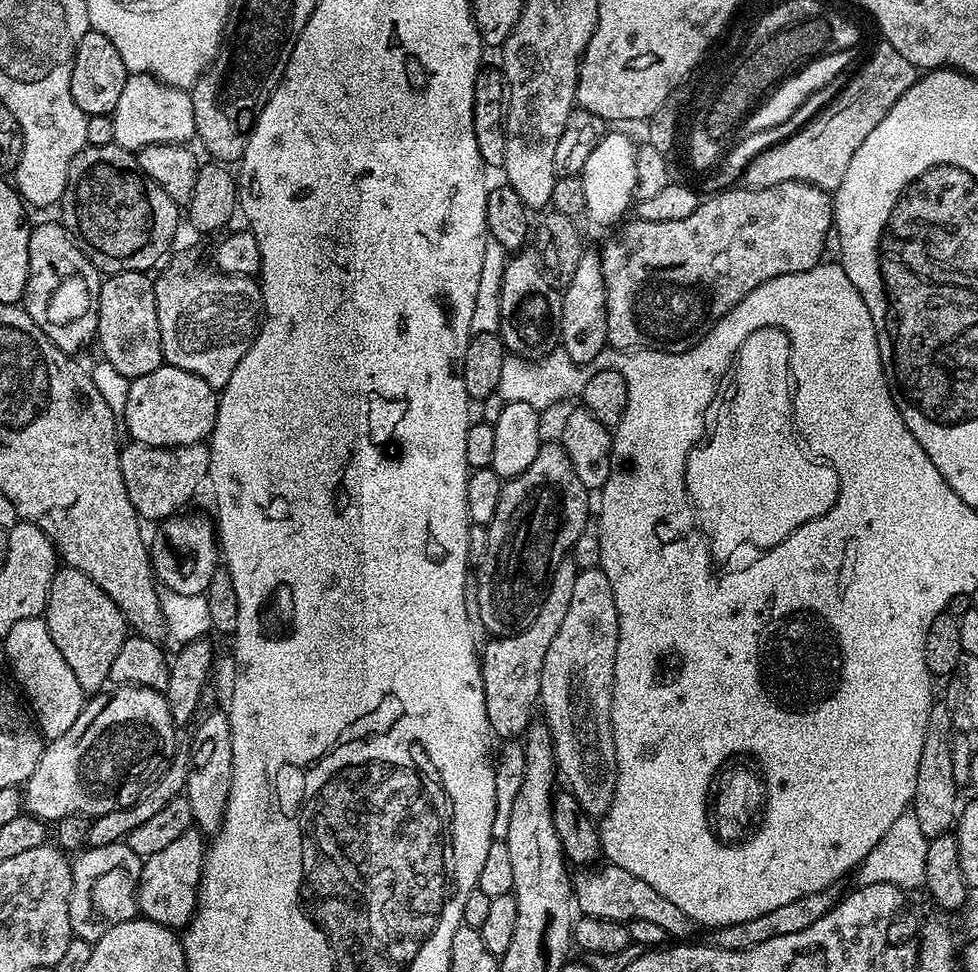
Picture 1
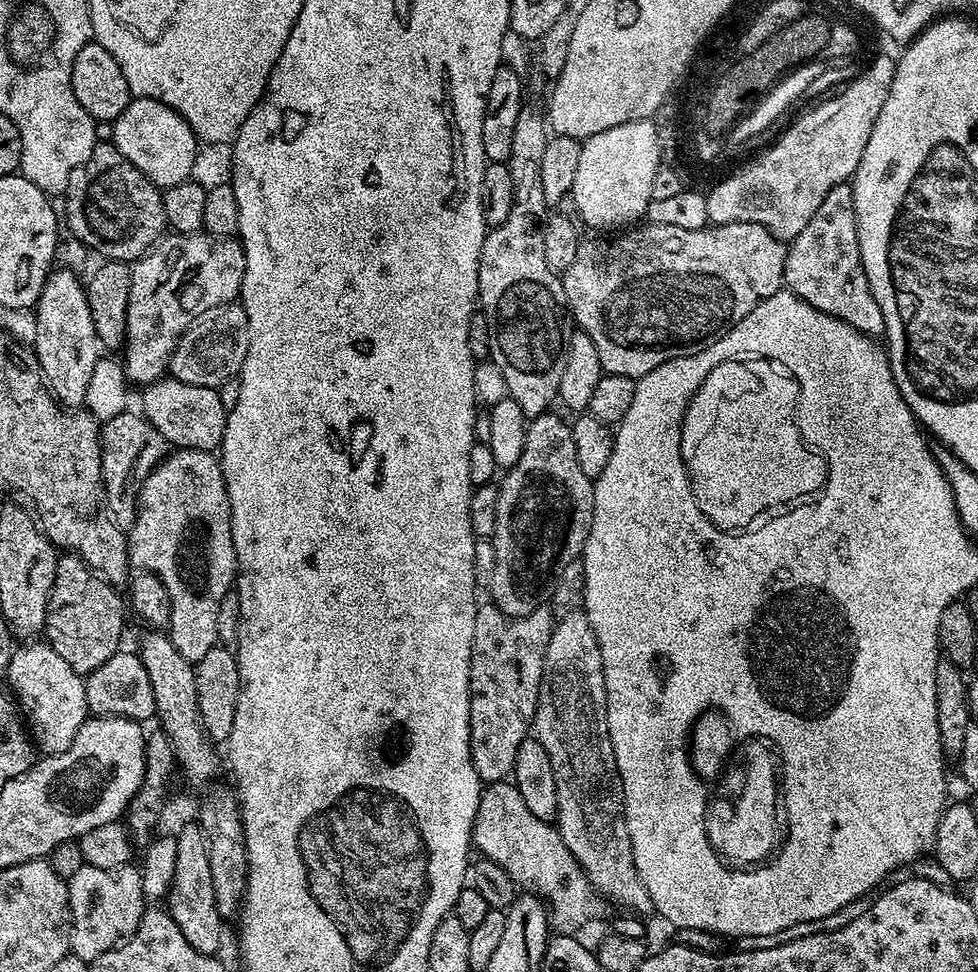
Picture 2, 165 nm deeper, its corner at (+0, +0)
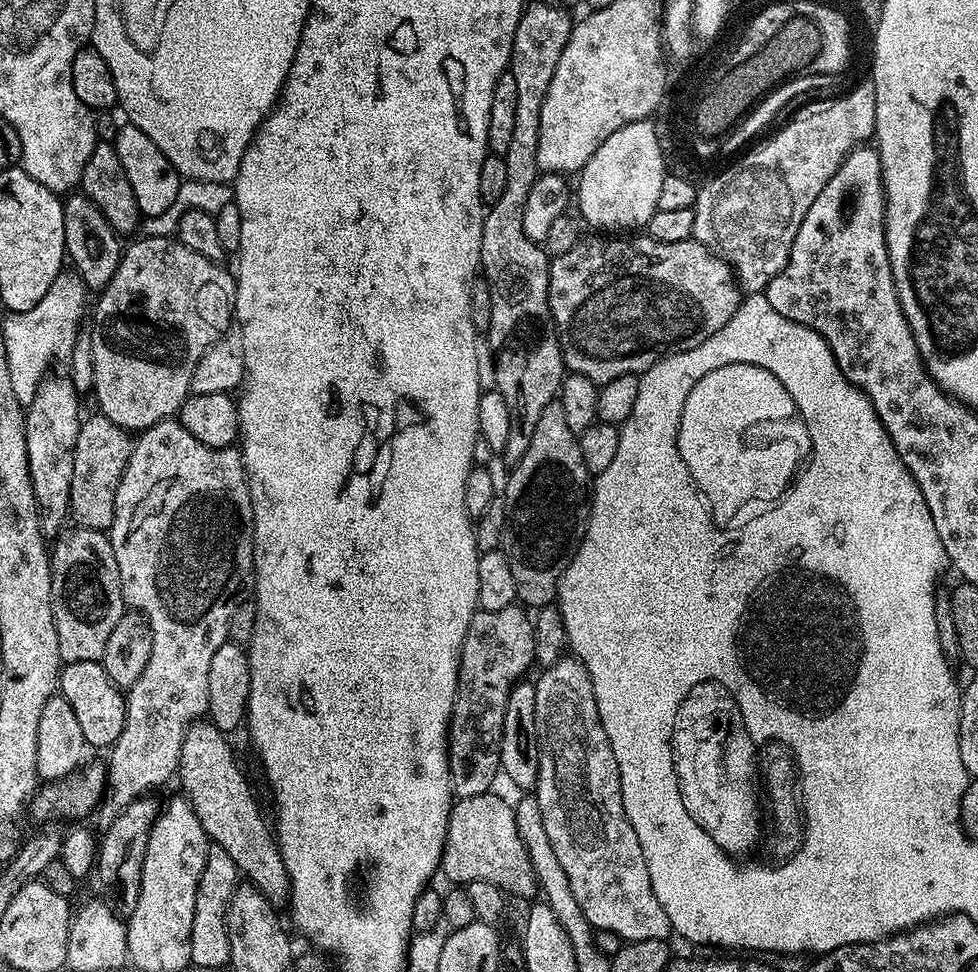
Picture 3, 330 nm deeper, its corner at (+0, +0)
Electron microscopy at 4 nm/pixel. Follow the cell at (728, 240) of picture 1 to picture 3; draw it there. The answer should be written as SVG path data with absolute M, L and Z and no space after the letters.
M640 234L637 240L607 240L609 238L607 235L594 235L598 236L585 235L571 250L559 253L551 261L548 269L548 301L552 320L556 324L556 337L560 339L560 349L564 355L564 367L568 372L582 374L593 380L597 386L610 382L610 378L618 378L622 374L642 374L663 356L668 356L672 352L690 350L706 342L706 338L710 338L710 334L718 334L718 330L722 330L722 326L726 326L726 322L730 322L730 318L738 310L742 292L736 283L731 264L727 264L721 256L711 252L696 240L658 242L653 236L647 234Z

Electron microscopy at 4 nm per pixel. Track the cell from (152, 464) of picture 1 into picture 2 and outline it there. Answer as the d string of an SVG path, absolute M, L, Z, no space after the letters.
M126 410L118 414L118 418L103 421L100 426L104 503L112 519L125 530L136 521L136 506L145 478L156 469L170 448L162 434L152 428L143 415L133 412Z

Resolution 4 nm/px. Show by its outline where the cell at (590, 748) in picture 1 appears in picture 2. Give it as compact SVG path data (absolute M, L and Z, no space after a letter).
M582 610L567 612L565 616L555 621L552 633L550 634L550 646L546 646L546 658L544 659L544 673L540 683L540 693L536 699L536 719L534 721L534 736L546 746L546 754L550 754L550 766L554 766L554 782L558 785L558 810L554 821L555 827L560 829L560 837L565 846L574 854L574 858L582 866L582 870L590 878L590 882L596 887L596 891L605 900L613 905L621 904L621 909L631 910L636 914L651 913L653 911L652 899L634 866L634 850L630 846L630 830L626 826L624 817L624 789L620 786L620 773L616 770L616 759L608 733L606 722L606 678L602 670L602 650L598 646L598 638L594 638L594 630L588 621L588 615Z

